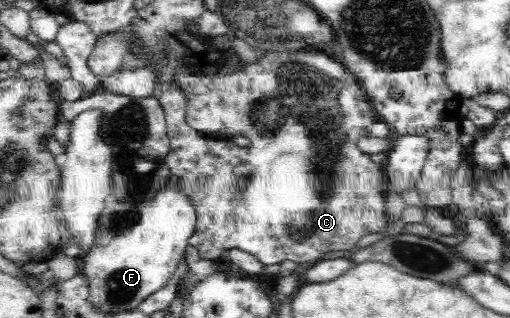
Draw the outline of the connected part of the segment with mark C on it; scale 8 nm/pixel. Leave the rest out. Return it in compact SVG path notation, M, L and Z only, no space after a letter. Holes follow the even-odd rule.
M255 48L256 51L262 51L262 55L260 56L260 61L258 63L243 63L241 62L234 62L234 60L221 60L219 64L215 64L215 66L207 67L207 68L193 68L193 70L181 70L181 72L177 72L175 74L174 80L156 80L158 68L154 65L154 62L148 60L148 56L145 56L145 66L143 68L135 68L135 70L117 70L117 72L113 72L111 76L108 76L104 82L102 82L101 88L106 88L119 96L133 96L135 98L145 98L145 96L154 96L160 102L162 106L163 112L165 113L166 118L166 127L167 127L167 134L168 139L170 140L170 147L171 150L169 154L166 156L166 167L170 170L171 176L173 178L179 178L178 180L178 188L189 197L189 201L193 204L195 211L196 211L196 228L195 233L191 236L189 240L189 246L193 246L195 249L199 251L199 255L203 257L203 259L207 260L214 260L216 261L219 258L222 258L222 253L224 250L231 250L231 249L239 249L243 252L249 253L255 258L259 259L260 262L266 267L271 266L274 264L281 264L281 262L286 262L285 260L290 260L291 262L295 262L297 265L307 263L309 266L315 265L321 261L321 256L323 254L327 254L327 252L335 252L335 250L352 250L355 248L356 244L361 240L362 236L373 234L373 233L382 233L387 229L388 222L386 216L386 193L387 193L387 183L385 183L385 177L383 177L383 165L374 163L371 161L369 157L370 154L364 153L361 151L361 148L357 146L357 140L361 138L361 136L368 136L367 128L375 122L375 118L373 118L373 107L369 104L368 99L366 98L365 91L361 88L360 84L357 84L358 80L355 80L355 76L349 70L343 68L339 62L335 62L333 58L329 58L327 54L323 54L323 52L313 52L313 50L301 49L301 50L285 50L285 52L279 52L278 50L258 50ZM233 136L245 136L245 138L249 138L249 146L248 147L239 147L231 141L231 137ZM239 165L248 165L248 175L247 176L240 176L238 180L238 184L235 183L234 175L233 175L233 168ZM323 168L325 170L329 170L329 174L331 176L311 176L311 172L323 172Z

